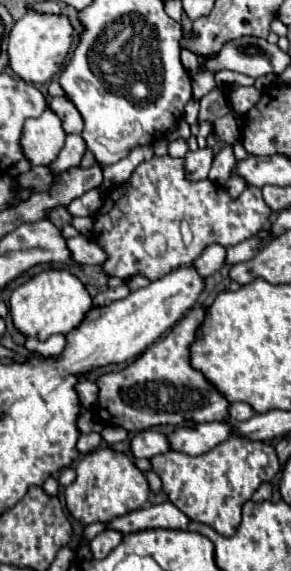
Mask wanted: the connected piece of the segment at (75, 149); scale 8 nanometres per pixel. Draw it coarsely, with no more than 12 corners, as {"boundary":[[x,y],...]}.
{"boundary":[[69,134],[59,156],[49,164],[51,176],[77,168],[85,150],[79,134]]}

